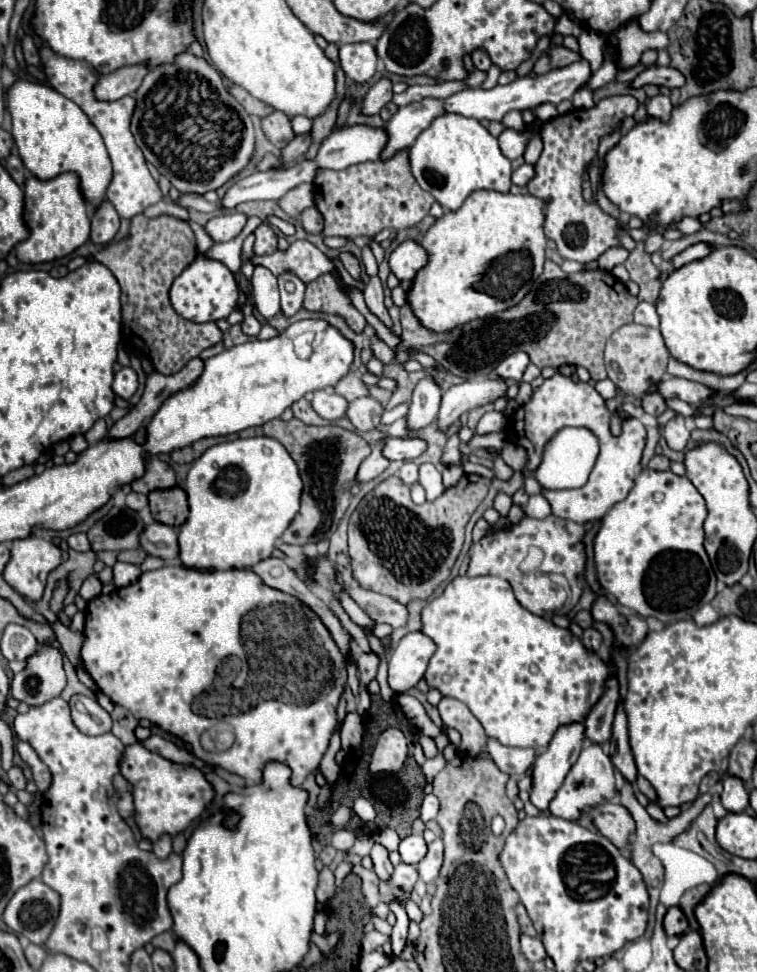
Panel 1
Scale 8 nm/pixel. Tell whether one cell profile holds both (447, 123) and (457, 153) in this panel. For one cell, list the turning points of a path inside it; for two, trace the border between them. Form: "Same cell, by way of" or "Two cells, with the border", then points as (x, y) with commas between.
Same cell, by way of (452, 127)

